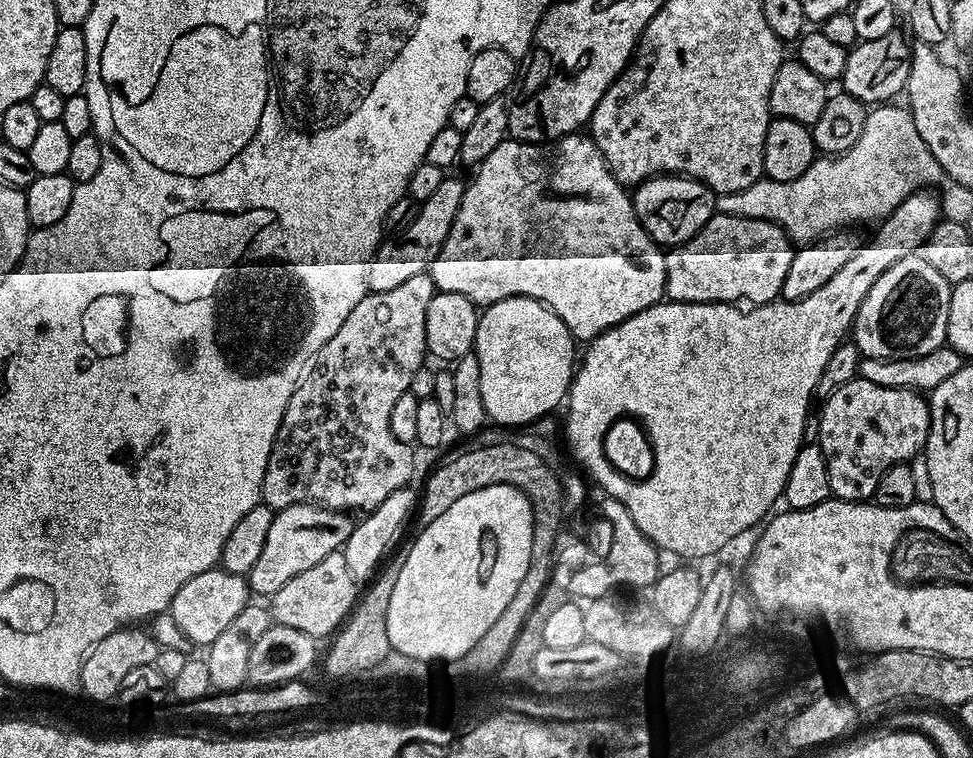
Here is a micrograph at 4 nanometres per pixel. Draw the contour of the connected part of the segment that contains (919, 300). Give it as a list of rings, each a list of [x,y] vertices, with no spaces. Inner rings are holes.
[[[913,254],[894,262],[866,294],[858,306],[856,321],[852,324],[851,339],[858,346],[861,357],[897,360],[918,358],[930,350],[945,347],[948,339],[948,315],[953,285],[937,274],[924,257]]]

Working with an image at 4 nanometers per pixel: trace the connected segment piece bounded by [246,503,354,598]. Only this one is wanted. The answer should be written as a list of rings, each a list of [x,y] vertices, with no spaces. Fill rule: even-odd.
[[[295,504],[276,512],[274,522],[270,522],[270,531],[266,543],[262,546],[262,555],[258,562],[246,573],[248,587],[260,598],[271,598],[290,578],[310,570],[310,566],[322,562],[326,554],[341,551],[350,538],[354,520],[347,512],[336,508],[323,508],[320,504]]]

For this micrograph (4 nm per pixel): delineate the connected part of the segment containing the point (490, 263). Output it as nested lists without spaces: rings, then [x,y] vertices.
[[[591,135],[562,136],[546,144],[527,144],[524,140],[509,138],[502,141],[498,150],[494,150],[490,158],[482,161],[475,172],[476,177],[472,181],[470,179],[467,181],[462,206],[458,206],[458,218],[454,218],[454,226],[450,226],[450,234],[442,250],[434,258],[430,269],[432,283],[439,291],[466,294],[466,298],[470,298],[478,306],[487,306],[511,296],[528,296],[532,300],[541,300],[550,311],[558,314],[558,318],[562,318],[562,322],[566,322],[573,337],[580,342],[591,342],[595,336],[602,335],[607,328],[613,328],[626,318],[659,304],[665,299],[666,266],[661,245],[650,239],[647,230],[640,224],[632,205],[631,195],[620,196],[622,185],[616,181],[614,174],[606,166]]]

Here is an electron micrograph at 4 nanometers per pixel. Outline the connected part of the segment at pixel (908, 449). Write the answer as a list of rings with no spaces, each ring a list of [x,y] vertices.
[[[854,379],[846,382],[846,386],[838,386],[828,400],[823,401],[820,417],[820,443],[825,456],[826,474],[829,475],[829,490],[838,500],[855,500],[868,502],[872,500],[874,490],[878,486],[878,478],[890,466],[911,461],[912,455],[919,453],[928,440],[928,431],[932,421],[930,404],[921,393],[910,388],[891,388],[890,386],[874,386],[874,382]]]

